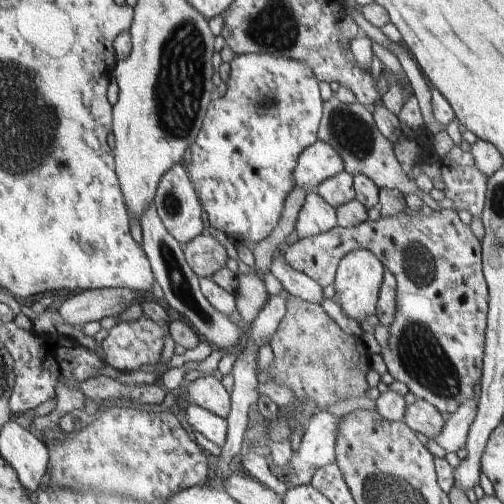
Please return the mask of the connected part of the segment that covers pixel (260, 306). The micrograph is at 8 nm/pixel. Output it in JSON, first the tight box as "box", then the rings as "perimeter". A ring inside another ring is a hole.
{"box":[235,271,270,325],"perimeter":[[[253,271],[238,275],[238,289],[235,295],[238,313],[251,325],[268,304],[270,297],[261,275]]]}

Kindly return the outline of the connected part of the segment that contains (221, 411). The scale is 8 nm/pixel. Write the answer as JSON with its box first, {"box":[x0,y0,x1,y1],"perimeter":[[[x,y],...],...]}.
{"box":[186,375,232,419],"perimeter":[[[213,375],[190,381],[186,391],[192,403],[213,411],[213,414],[221,418],[228,419],[232,413],[232,394],[227,392],[221,379]]]}

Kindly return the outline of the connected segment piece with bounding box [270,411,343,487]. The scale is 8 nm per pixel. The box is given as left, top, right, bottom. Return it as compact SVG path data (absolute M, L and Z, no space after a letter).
M327 411L315 415L307 424L296 454L291 456L284 466L277 467L274 465L270 467L272 474L279 477L279 480L286 481L293 487L310 483L314 474L321 467L337 462L335 446L337 446L337 436L339 436L339 424L342 422L341 417L337 417Z

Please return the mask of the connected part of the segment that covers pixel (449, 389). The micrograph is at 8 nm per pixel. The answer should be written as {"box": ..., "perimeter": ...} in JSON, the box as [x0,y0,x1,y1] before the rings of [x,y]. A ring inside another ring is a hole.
{"box":[284,208,488,417],"perimeter":[[[440,208],[440,210],[433,211],[431,216],[425,216],[419,210],[413,212],[418,213],[407,215],[404,212],[400,212],[394,217],[379,218],[377,221],[367,221],[353,228],[346,229],[343,227],[335,227],[333,230],[316,237],[307,237],[306,239],[300,238],[297,242],[289,245],[284,256],[293,268],[305,272],[305,274],[311,276],[312,279],[315,279],[318,283],[321,283],[322,287],[324,287],[329,286],[329,284],[334,284],[338,266],[343,258],[345,258],[346,254],[359,249],[373,251],[373,254],[376,254],[381,259],[385,268],[389,270],[396,280],[396,301],[393,320],[388,326],[387,344],[379,354],[386,365],[387,372],[391,375],[393,380],[398,380],[401,384],[405,384],[408,392],[413,394],[415,400],[425,401],[426,403],[433,405],[440,411],[442,416],[446,417],[455,413],[456,410],[460,408],[460,404],[471,397],[475,380],[477,380],[479,376],[483,376],[483,330],[487,330],[488,312],[487,288],[485,288],[486,280],[483,280],[484,274],[481,274],[482,248],[477,237],[471,232],[469,225],[461,222],[461,219],[457,218],[457,213],[455,211]]]}

